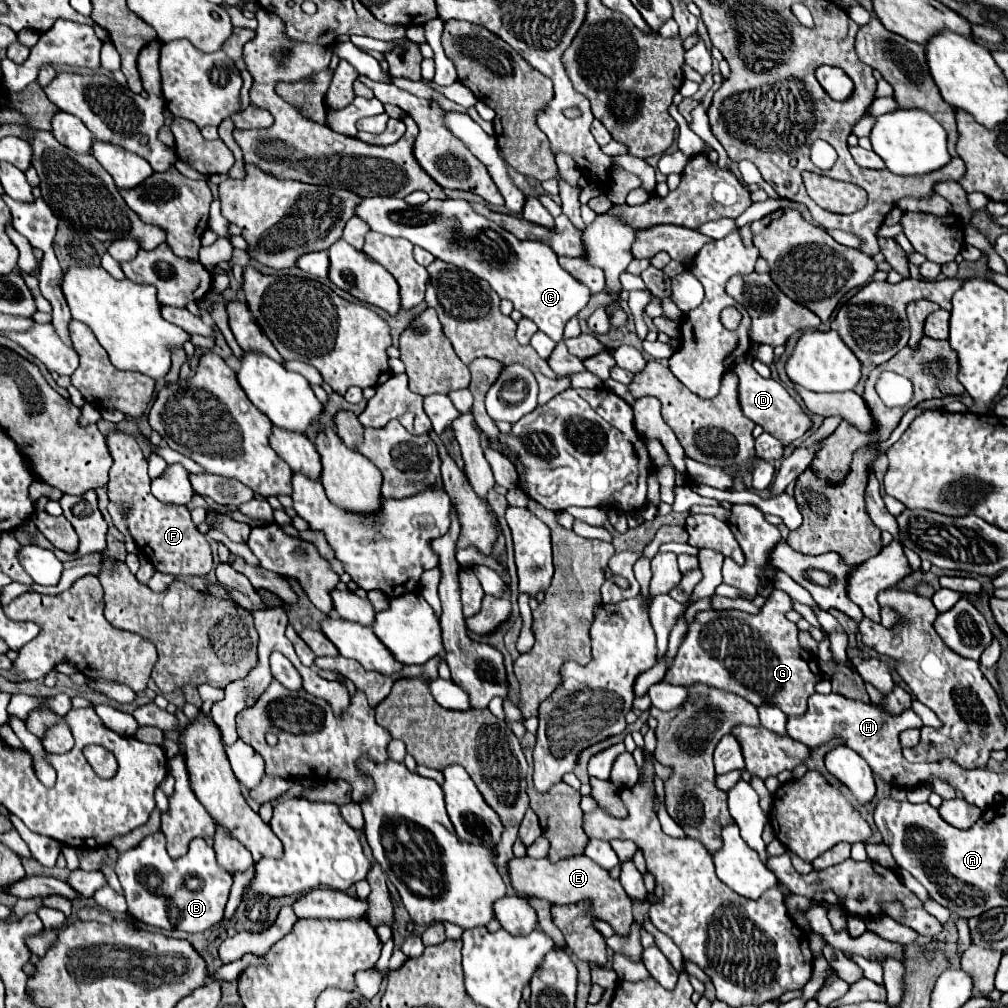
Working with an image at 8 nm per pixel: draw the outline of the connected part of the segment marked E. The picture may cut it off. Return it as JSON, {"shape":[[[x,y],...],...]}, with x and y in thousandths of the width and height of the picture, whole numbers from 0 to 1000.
{"shape":[[[574,848],[574,850],[563,850],[561,854],[545,854],[543,850],[539,852],[527,852],[527,850],[509,850],[503,858],[503,870],[515,890],[533,890],[541,892],[547,898],[561,898],[561,896],[572,896],[584,892],[588,896],[588,904],[592,910],[602,914],[612,928],[622,928],[624,920],[628,916],[626,908],[626,892],[620,886],[618,878],[610,872],[604,870],[604,866],[588,856],[584,850]]]}

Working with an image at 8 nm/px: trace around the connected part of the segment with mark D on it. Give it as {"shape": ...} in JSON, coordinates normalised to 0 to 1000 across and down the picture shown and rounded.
{"shape":[[[745,352],[733,354],[727,364],[727,370],[733,372],[733,400],[737,410],[749,418],[751,422],[755,422],[761,430],[765,430],[767,434],[775,436],[779,441],[787,439],[789,436],[793,436],[803,424],[805,424],[805,416],[795,408],[795,404],[791,402],[791,398],[781,390],[781,386],[771,380],[769,376],[757,376],[745,362]]]}

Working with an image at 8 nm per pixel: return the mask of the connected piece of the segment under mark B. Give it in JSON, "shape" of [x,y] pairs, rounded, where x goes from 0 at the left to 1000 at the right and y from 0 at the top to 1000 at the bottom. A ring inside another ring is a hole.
{"shape":[[[158,824],[144,830],[136,840],[120,846],[114,866],[122,878],[122,888],[132,912],[150,920],[182,922],[188,926],[203,924],[221,912],[221,902],[231,878],[231,870],[215,860],[211,840],[205,838],[203,832],[193,830],[182,850],[170,852],[164,840],[164,828]]]}

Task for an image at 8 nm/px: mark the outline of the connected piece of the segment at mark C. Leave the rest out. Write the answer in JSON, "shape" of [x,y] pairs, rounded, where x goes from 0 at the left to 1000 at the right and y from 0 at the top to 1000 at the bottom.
{"shape":[[[368,195],[368,197],[358,197],[358,201],[352,207],[354,215],[360,215],[360,219],[368,225],[368,229],[386,233],[386,235],[400,235],[406,237],[410,243],[416,243],[418,247],[424,247],[428,253],[441,261],[449,261],[453,265],[465,267],[469,273],[481,277],[489,289],[495,291],[497,297],[505,297],[509,305],[523,316],[527,316],[535,328],[545,332],[549,338],[557,338],[559,334],[559,324],[561,320],[574,311],[584,299],[584,287],[570,279],[563,269],[559,269],[553,261],[553,253],[549,251],[547,245],[539,243],[537,239],[517,239],[499,225],[491,223],[489,219],[473,213],[467,203],[459,197],[426,197],[420,203],[408,205],[400,197],[392,195]]]}

